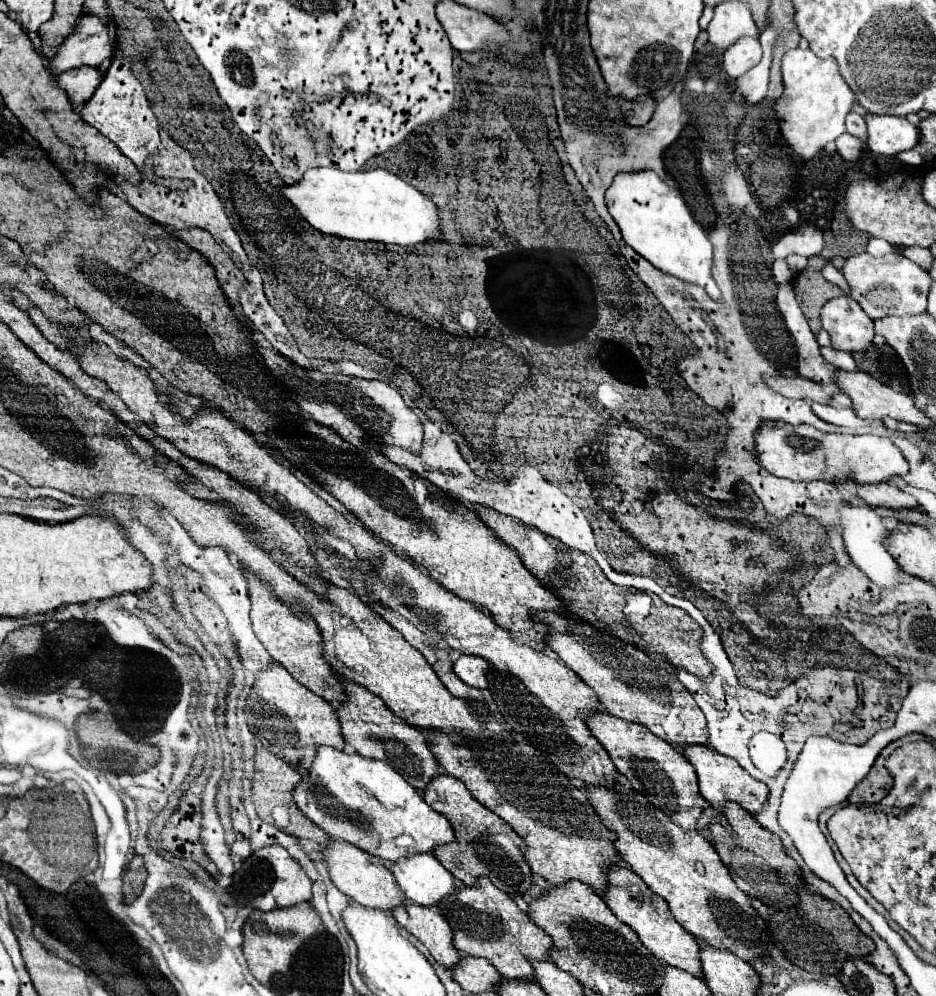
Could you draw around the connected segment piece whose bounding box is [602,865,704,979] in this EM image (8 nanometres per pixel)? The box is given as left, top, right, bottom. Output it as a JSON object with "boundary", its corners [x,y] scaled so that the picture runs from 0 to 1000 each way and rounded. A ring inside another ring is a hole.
{"boundary":[[[654,868],[650,872],[650,885],[652,891],[643,897],[643,901],[650,905],[650,911],[658,917],[658,921],[677,931],[677,935],[682,937],[684,945],[688,947],[688,951],[692,955],[697,955],[705,965],[709,965],[712,969],[724,971],[729,975],[735,975],[748,983],[752,983],[750,979],[750,967],[748,967],[748,949],[746,943],[739,941],[716,917],[714,907],[699,899],[692,889],[671,870],[662,870],[662,868]]]}

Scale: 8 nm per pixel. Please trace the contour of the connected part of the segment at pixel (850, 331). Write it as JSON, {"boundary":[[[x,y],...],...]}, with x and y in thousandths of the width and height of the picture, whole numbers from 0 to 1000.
{"boundary":[[[906,296],[887,300],[876,312],[876,322],[887,336],[889,348],[895,352],[915,354],[932,346],[934,322]]]}

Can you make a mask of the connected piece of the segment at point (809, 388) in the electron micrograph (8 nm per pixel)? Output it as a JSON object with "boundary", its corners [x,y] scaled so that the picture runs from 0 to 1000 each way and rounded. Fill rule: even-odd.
{"boundary":[[[818,377],[816,383],[818,387],[823,387],[823,391],[844,401],[863,401],[874,405],[885,405],[887,401],[887,397],[878,391],[878,387],[870,383],[861,383],[853,379],[835,379],[835,377]]]}

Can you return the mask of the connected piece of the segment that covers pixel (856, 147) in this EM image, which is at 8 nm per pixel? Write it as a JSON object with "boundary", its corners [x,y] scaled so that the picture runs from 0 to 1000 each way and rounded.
{"boundary":[[[902,134],[902,136],[897,136],[897,138],[893,140],[893,148],[895,148],[895,154],[897,154],[904,162],[915,162],[917,156],[919,156],[919,152],[923,150],[923,144],[921,144],[917,138],[912,138],[912,136],[908,136],[908,134]]]}

